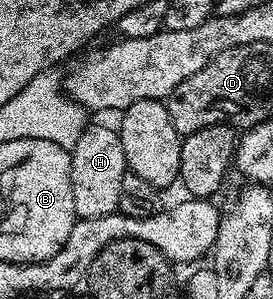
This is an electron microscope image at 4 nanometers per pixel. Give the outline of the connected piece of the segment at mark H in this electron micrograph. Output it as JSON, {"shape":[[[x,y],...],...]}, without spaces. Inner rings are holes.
{"shape":[[[90,124],[83,131],[83,135],[79,135],[69,158],[71,159],[71,195],[75,199],[75,211],[78,218],[98,217],[99,215],[111,215],[117,212],[119,187],[123,183],[123,175],[127,172],[120,132],[116,128],[108,129],[105,125]]]}

